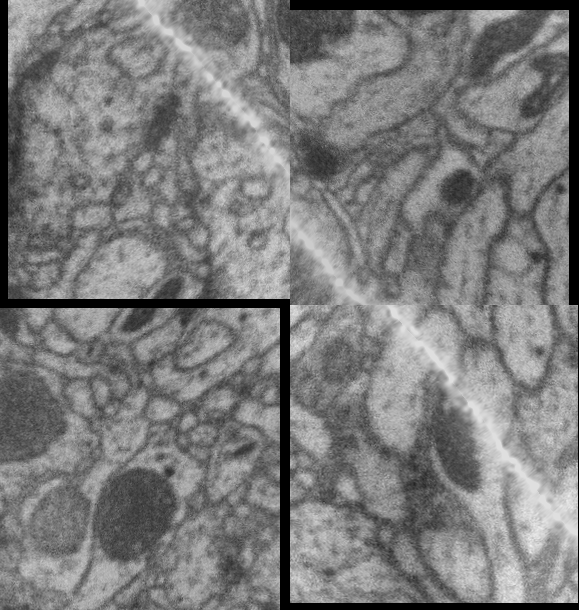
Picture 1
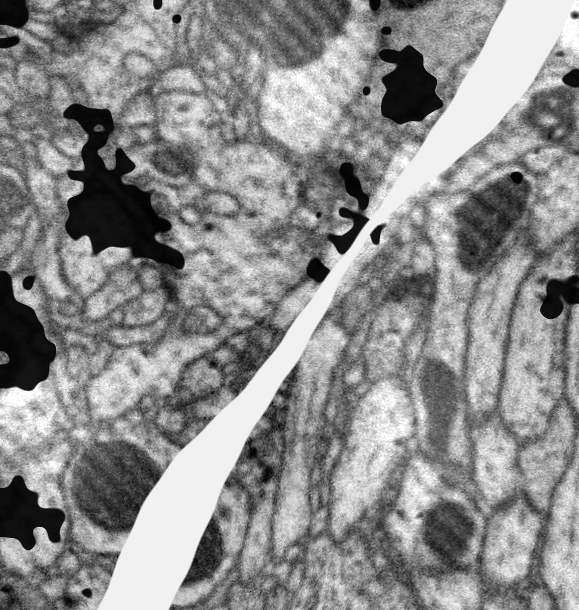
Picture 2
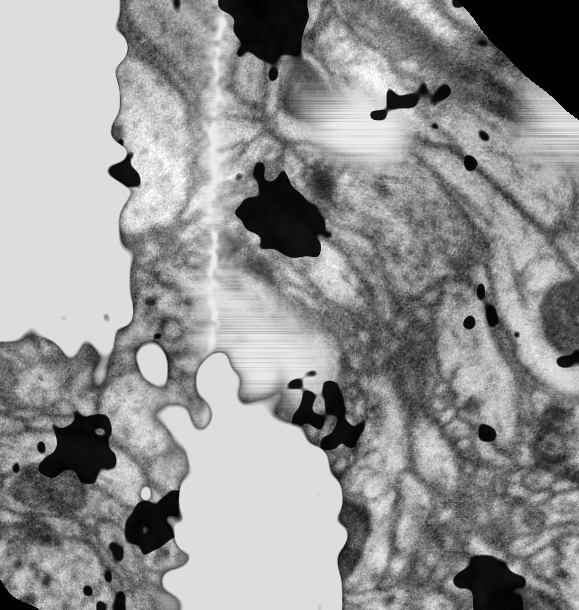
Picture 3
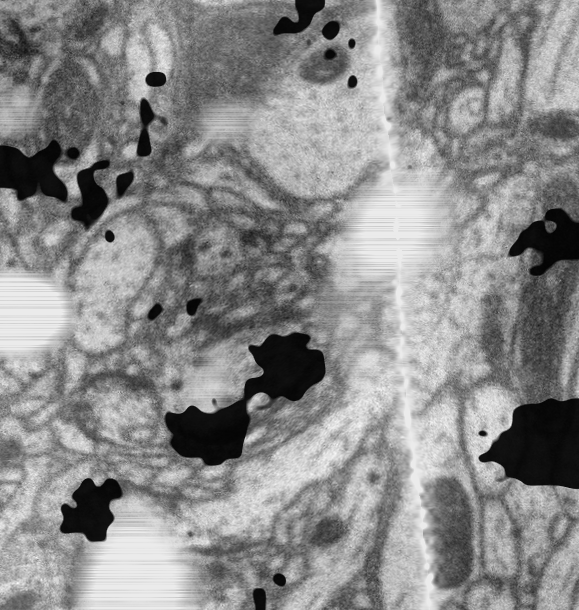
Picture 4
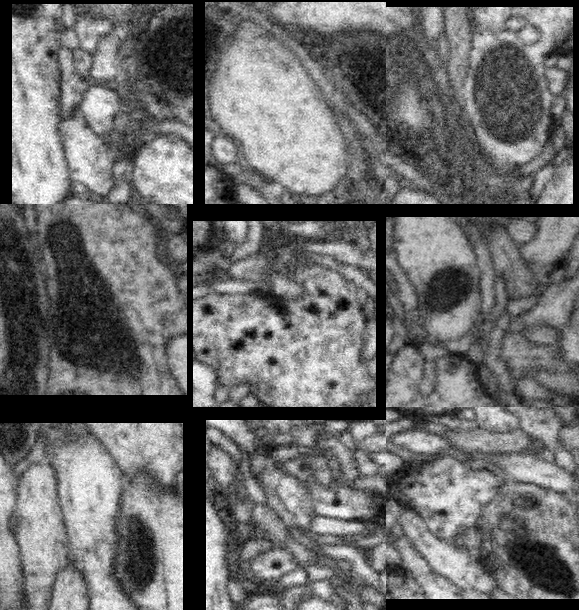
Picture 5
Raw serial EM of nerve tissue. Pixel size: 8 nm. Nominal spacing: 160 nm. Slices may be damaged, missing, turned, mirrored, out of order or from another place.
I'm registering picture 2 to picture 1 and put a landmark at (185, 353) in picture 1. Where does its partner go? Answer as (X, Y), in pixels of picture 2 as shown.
(166, 330)

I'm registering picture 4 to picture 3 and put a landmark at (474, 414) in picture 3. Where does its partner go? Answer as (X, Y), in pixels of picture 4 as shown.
(319, 542)

